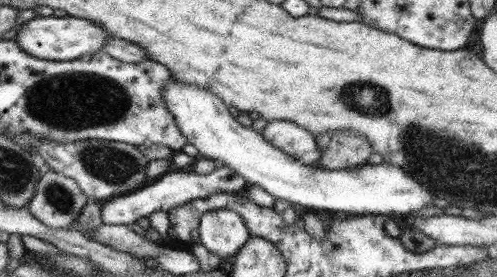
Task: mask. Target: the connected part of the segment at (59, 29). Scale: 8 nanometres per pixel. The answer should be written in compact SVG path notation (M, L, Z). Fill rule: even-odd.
M72 16L34 18L22 26L16 26L16 32L18 32L16 42L22 46L24 52L28 52L34 58L52 60L52 62L70 62L70 60L78 60L84 54L94 56L108 44L108 32L100 24Z

